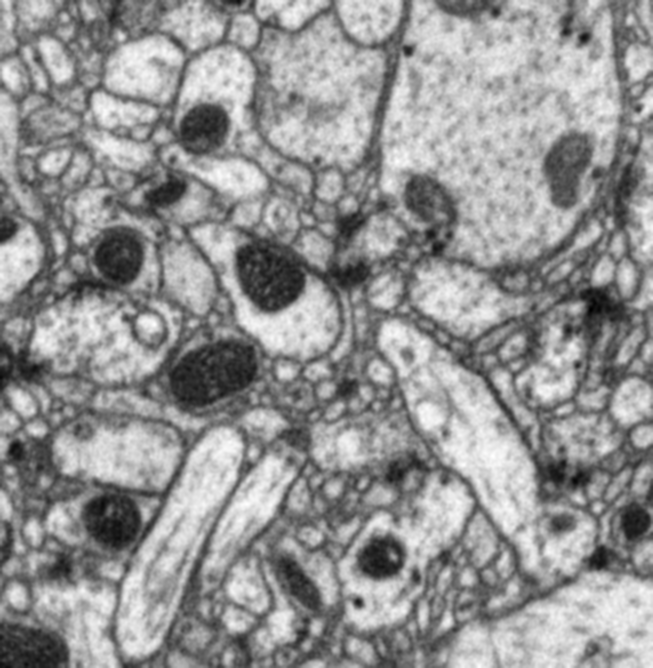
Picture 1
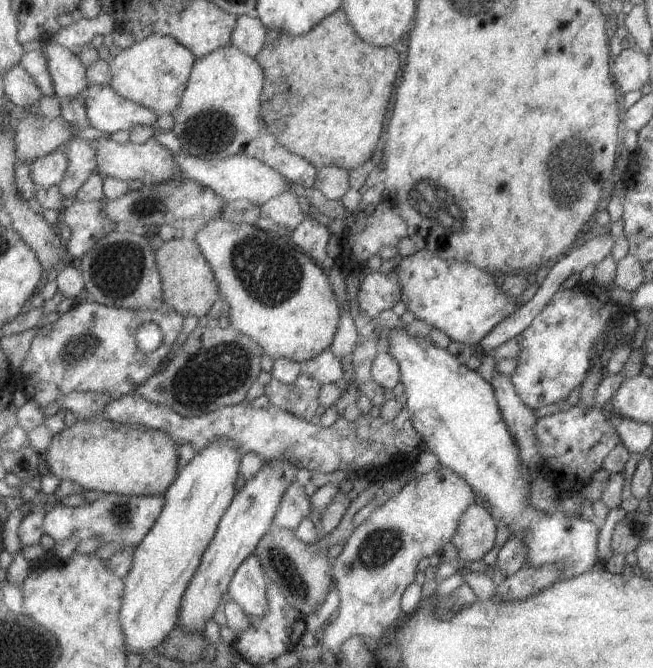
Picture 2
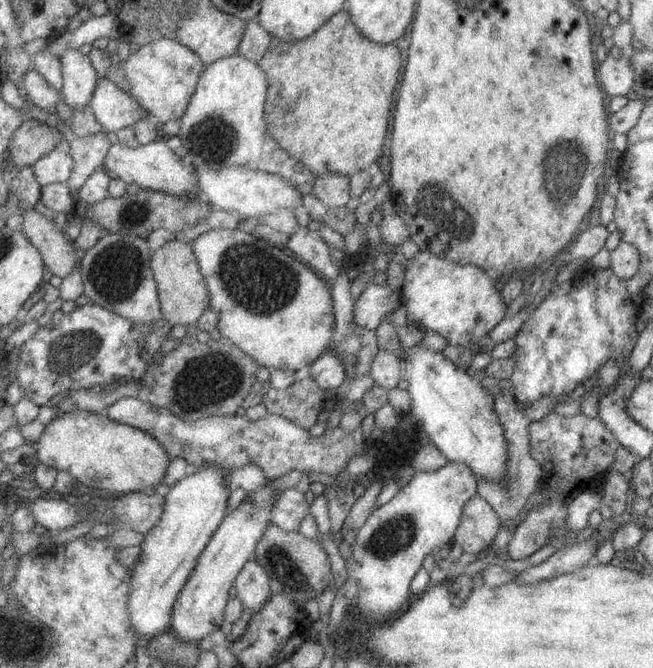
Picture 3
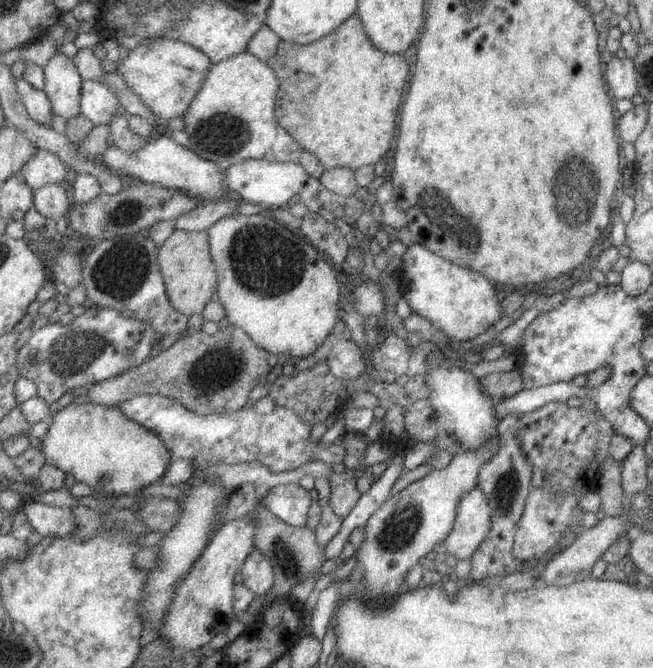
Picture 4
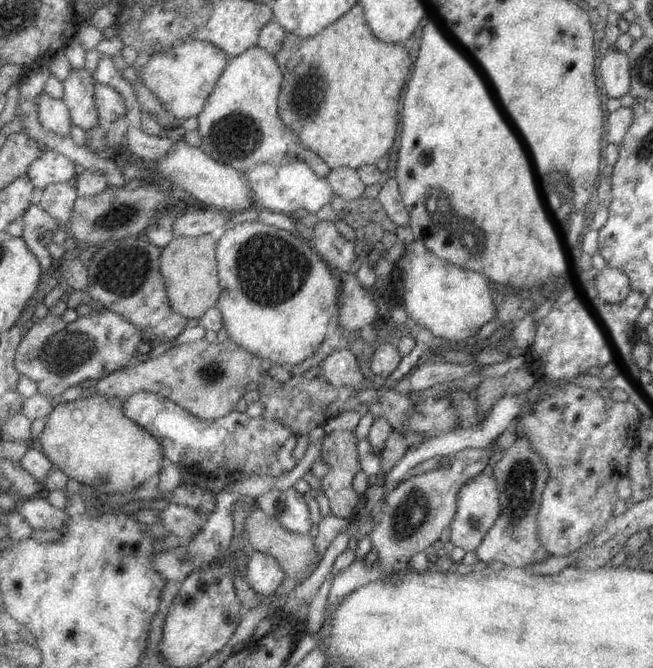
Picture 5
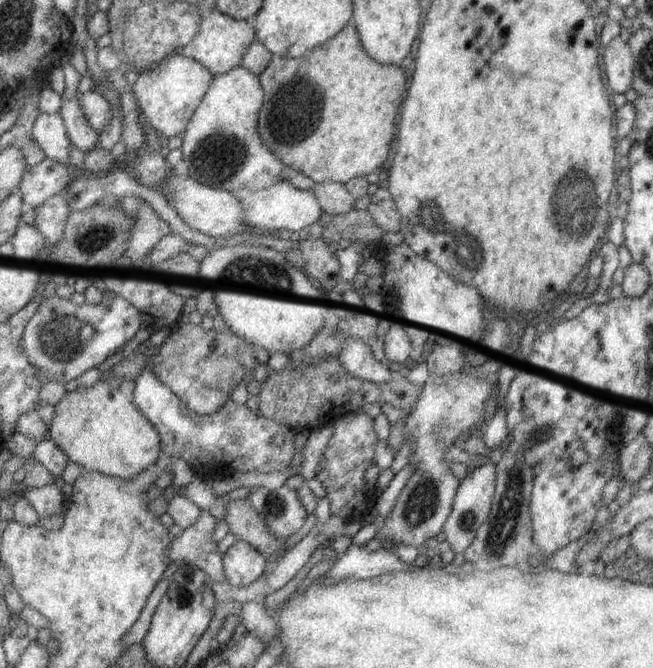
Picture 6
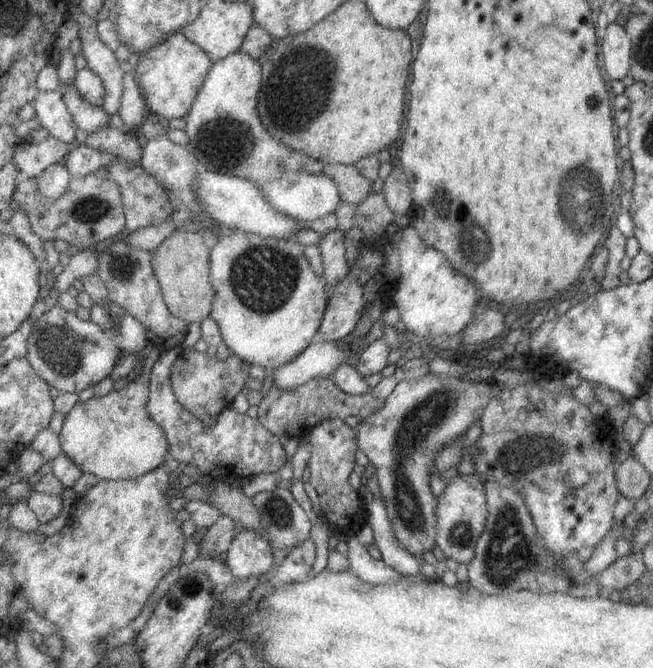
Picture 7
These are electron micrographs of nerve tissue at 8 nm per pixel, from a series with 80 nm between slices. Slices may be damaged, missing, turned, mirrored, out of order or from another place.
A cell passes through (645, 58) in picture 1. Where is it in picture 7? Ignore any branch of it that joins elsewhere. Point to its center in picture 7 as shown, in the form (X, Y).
(615, 42)

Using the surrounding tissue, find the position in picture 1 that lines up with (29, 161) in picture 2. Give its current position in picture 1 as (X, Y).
(31, 152)

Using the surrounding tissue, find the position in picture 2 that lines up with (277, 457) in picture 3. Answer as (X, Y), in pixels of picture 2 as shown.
(278, 451)

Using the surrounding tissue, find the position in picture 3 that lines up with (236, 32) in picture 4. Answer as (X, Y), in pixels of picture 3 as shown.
(229, 36)

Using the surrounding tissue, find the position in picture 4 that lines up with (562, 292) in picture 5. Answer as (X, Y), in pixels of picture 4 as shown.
(557, 302)

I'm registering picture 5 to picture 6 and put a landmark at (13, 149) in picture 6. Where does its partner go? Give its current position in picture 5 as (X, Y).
(19, 136)

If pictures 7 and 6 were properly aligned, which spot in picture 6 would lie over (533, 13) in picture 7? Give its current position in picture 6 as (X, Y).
(533, 34)

